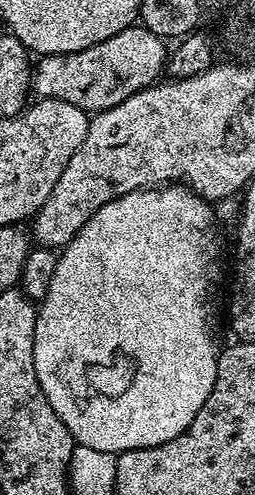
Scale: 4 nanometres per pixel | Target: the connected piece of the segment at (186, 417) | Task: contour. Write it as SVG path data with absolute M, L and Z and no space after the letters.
M166 185L164 187L145 187L142 191L132 191L117 199L107 201L75 233L67 246L60 248L55 273L51 276L51 285L45 298L37 307L35 325L35 377L43 389L43 397L55 409L55 417L67 425L74 444L87 449L99 449L99 453L111 453L118 456L122 451L147 449L163 445L195 421L195 413L203 409L203 401L211 393L217 376L217 290L221 287L221 243L217 240L217 223L213 220L214 204L202 199L184 185Z

